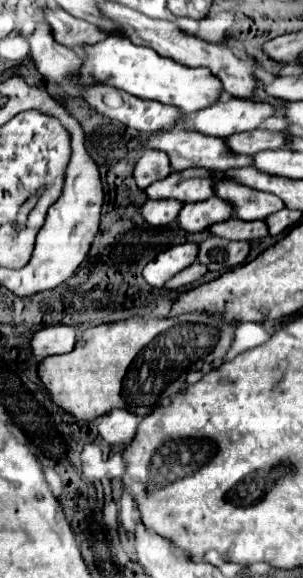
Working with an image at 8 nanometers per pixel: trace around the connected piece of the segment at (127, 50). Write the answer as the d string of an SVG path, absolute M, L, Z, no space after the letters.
M109 34L103 42L93 46L83 44L81 52L83 52L83 64L71 76L71 86L79 90L85 90L93 84L107 84L117 90L129 92L133 96L177 106L183 114L207 108L223 92L221 82L207 68L189 68L177 64L175 60L159 56L157 52L153 52L153 48L135 46L127 38L115 34Z

